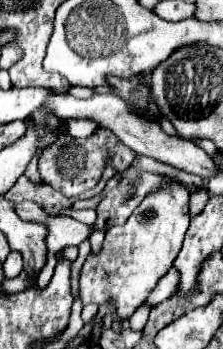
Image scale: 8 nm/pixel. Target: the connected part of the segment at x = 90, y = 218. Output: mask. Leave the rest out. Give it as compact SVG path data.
M68 209L59 212L57 215L73 217L74 219L83 222L84 224L87 224L88 226L93 226L97 218L97 213L95 212L94 209L87 210Z

